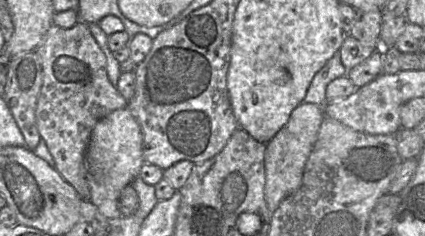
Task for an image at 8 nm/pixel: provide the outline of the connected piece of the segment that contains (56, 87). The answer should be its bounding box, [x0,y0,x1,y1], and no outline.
[35,21,128,200]

